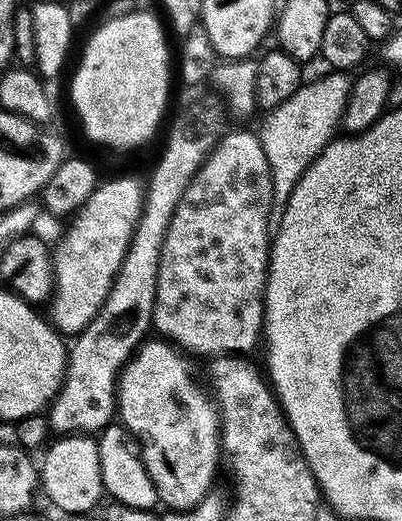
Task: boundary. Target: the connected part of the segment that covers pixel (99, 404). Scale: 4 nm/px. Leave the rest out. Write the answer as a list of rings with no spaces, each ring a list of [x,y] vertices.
[[[213,102],[206,106],[193,106],[189,114],[183,115],[170,128],[165,151],[154,164],[153,175],[144,187],[142,212],[110,292],[95,318],[72,339],[73,344],[71,342],[68,347],[65,378],[47,410],[50,431],[61,436],[93,436],[114,421],[121,367],[132,358],[133,351],[146,341],[148,334],[145,333],[150,333],[153,324],[159,256],[163,240],[167,240],[167,228],[171,228],[171,216],[175,216],[175,208],[179,208],[179,200],[183,200],[187,184],[191,184],[195,172],[227,130],[226,111],[218,106]]]

